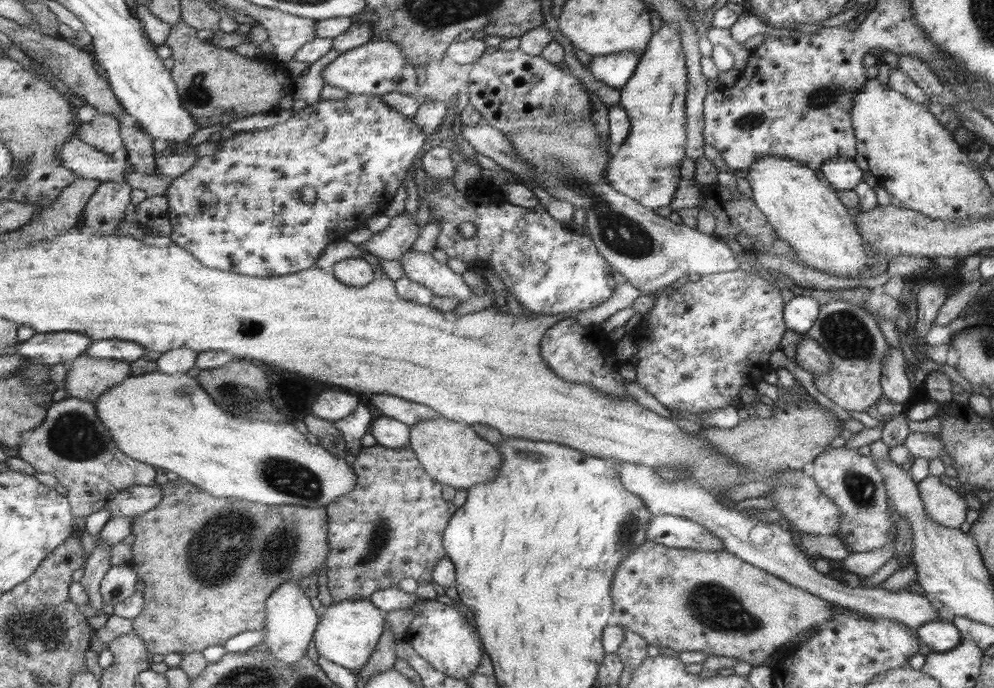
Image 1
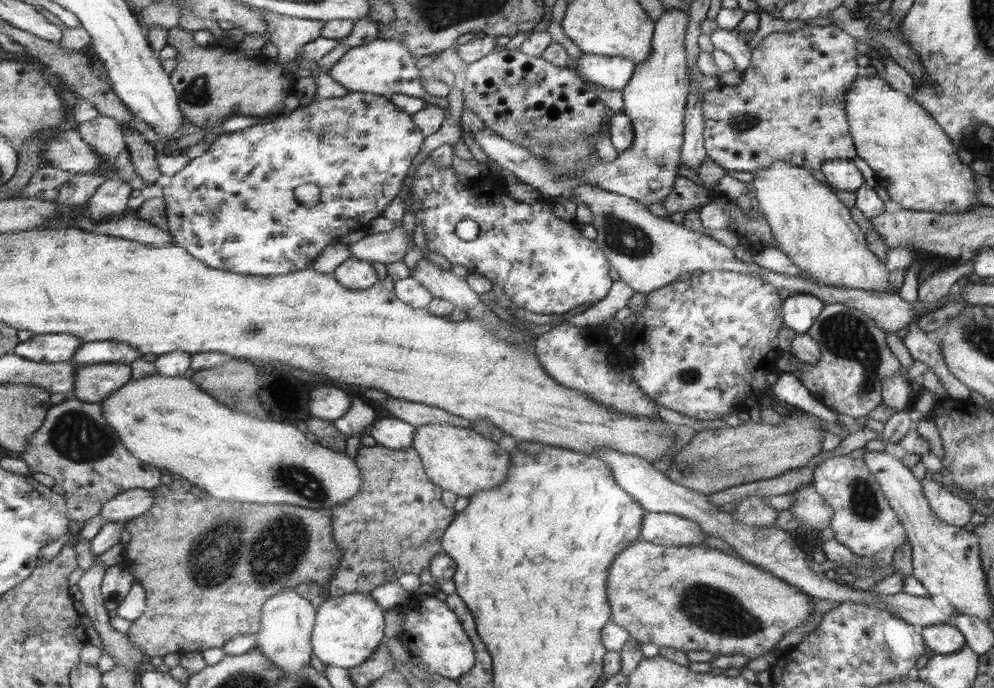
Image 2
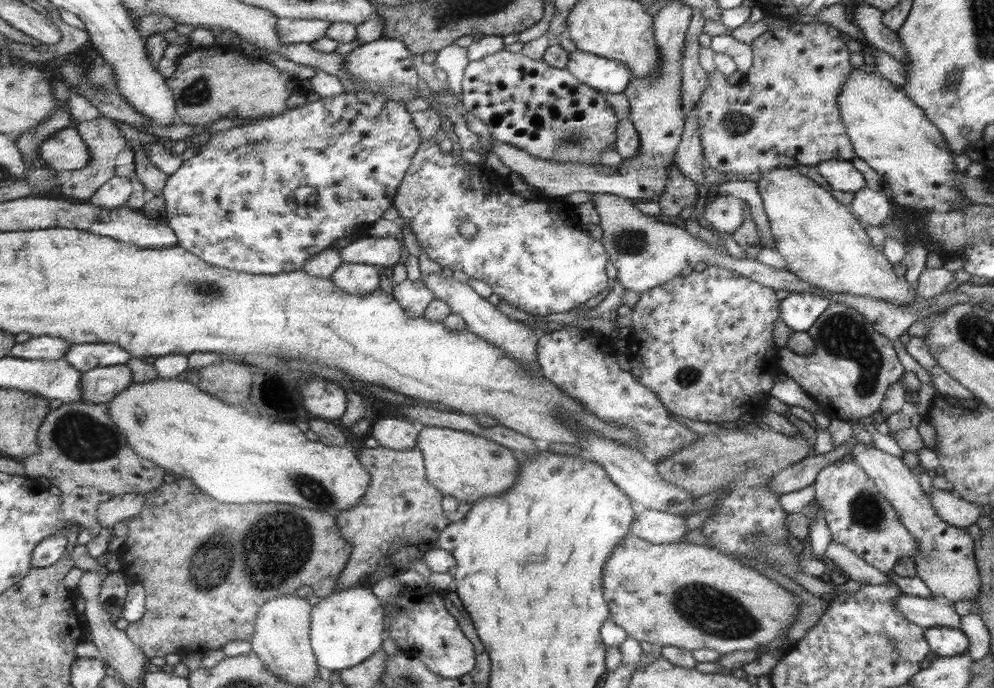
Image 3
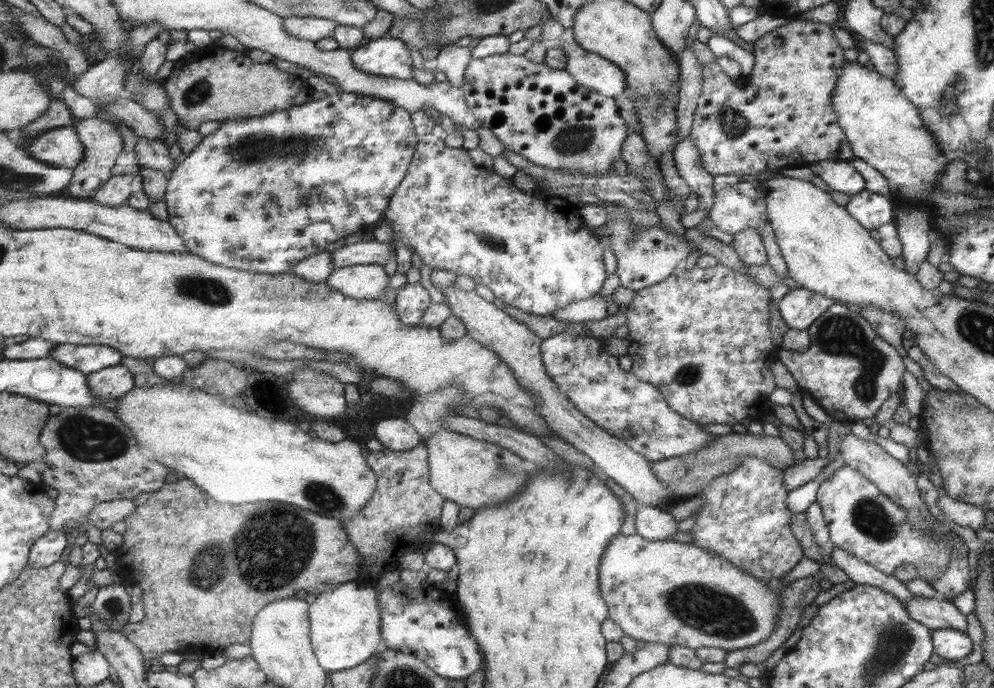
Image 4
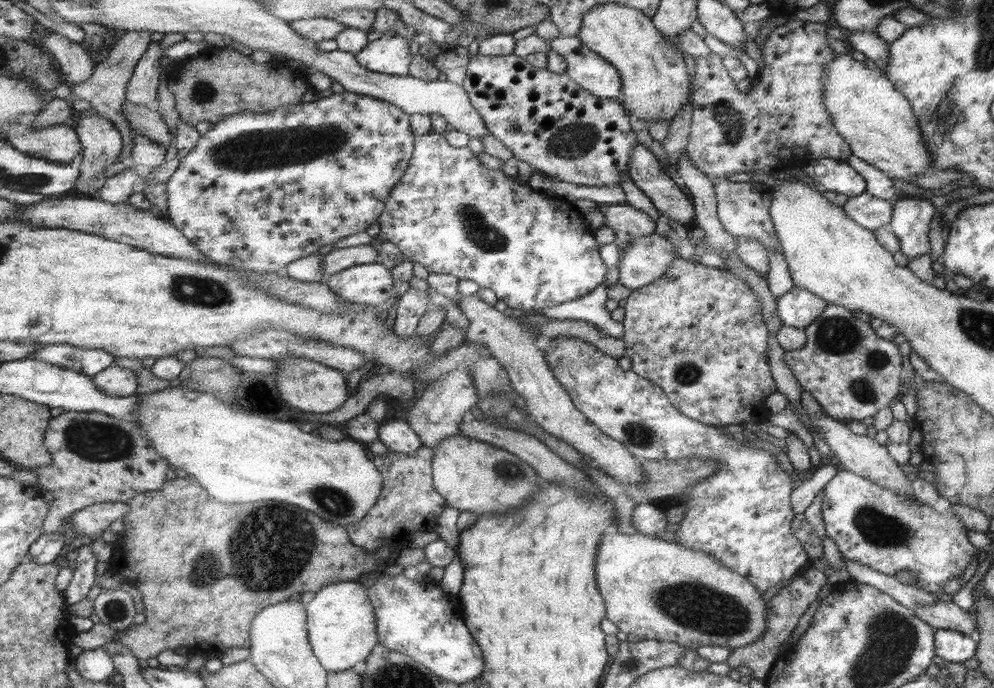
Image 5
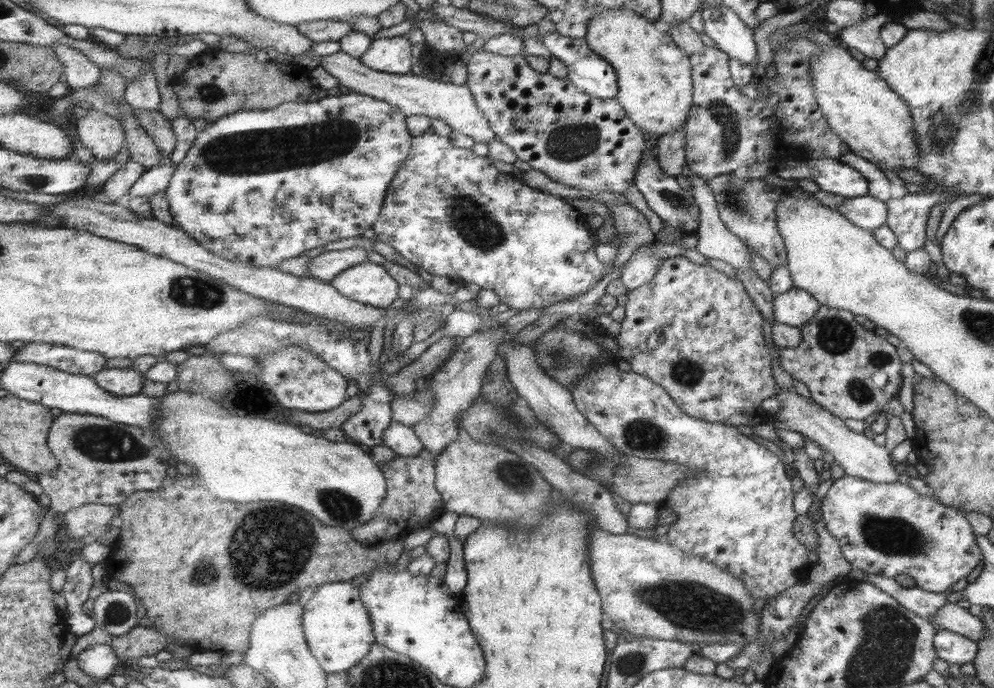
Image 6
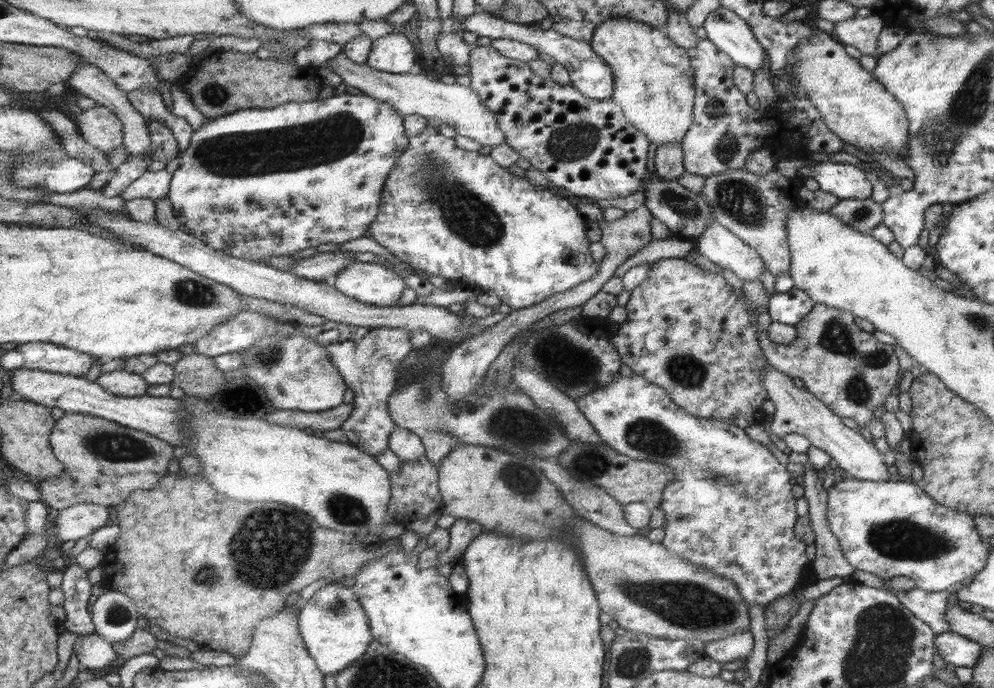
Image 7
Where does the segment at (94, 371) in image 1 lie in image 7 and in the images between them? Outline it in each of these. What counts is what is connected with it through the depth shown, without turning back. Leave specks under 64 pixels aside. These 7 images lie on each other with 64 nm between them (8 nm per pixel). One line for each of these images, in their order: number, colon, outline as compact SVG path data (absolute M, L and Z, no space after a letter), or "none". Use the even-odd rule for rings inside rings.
2: M93 364L77 366L75 398L87 404L103 404L111 394L133 380L133 366L129 364Z
3: M131 366L93 368L83 374L83 400L87 404L111 404L121 392L133 386Z
4: M113 366L99 370L89 376L91 392L99 400L121 400L125 394L135 390L135 374L129 366Z
5: M111 366L93 378L97 388L109 396L135 396L139 392L139 376L123 366Z
6: M105 368L97 376L97 384L111 392L113 396L135 396L143 392L145 374L139 370L121 370L121 368Z
7: M115 370L115 372L101 372L99 378L95 380L109 392L125 398L137 398L137 396L147 396L149 394L149 382L145 380L143 374L129 372L129 370Z

